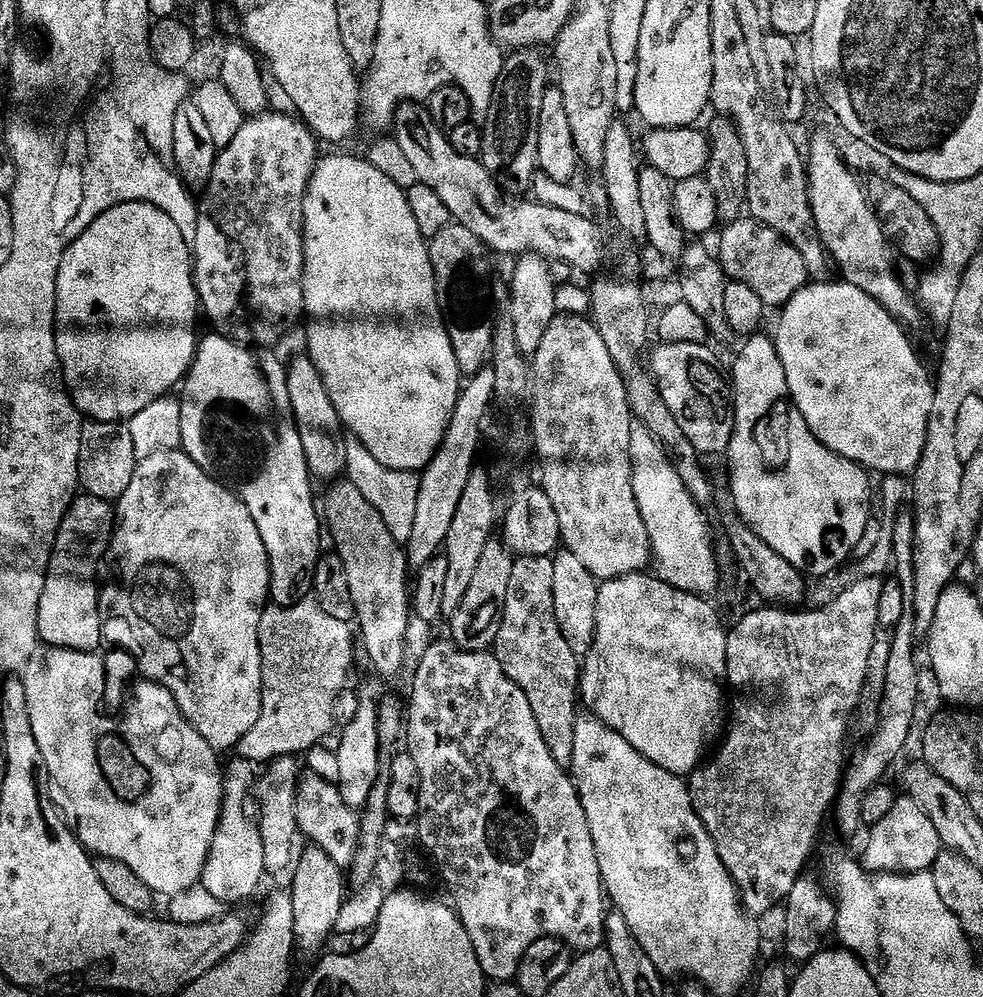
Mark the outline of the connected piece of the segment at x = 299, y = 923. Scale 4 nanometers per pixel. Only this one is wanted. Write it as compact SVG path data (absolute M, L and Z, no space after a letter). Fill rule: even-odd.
M309 847L296 867L296 874L290 880L290 903L294 936L298 948L304 952L316 952L328 940L328 935L341 923L340 915L345 905L346 872L339 868L321 848Z

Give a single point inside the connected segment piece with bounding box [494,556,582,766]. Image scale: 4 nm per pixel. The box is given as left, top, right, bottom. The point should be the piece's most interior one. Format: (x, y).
(533, 649)

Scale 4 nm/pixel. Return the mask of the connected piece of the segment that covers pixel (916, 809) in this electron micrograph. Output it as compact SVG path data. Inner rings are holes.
M911 798L897 799L896 805L884 820L871 825L868 845L864 848L862 863L869 872L926 872L940 857L942 845L938 829L922 806Z

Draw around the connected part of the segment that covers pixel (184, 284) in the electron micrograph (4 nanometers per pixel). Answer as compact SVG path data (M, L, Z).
M117 204L111 211L104 213L88 231L83 232L80 239L68 249L64 257L64 267L60 272L60 299L59 307L76 308L80 320L88 324L85 332L75 336L72 332L61 331L58 339L62 345L60 350L60 366L64 373L64 382L68 385L68 393L72 395L72 401L76 408L85 417L91 418L97 424L115 424L130 422L134 417L145 412L149 406L157 400L165 399L168 392L180 379L189 375L190 369L196 359L198 351L198 339L196 340L196 319L201 319L202 305L200 302L200 290L198 276L194 271L194 252L188 249L188 240L185 229L180 227L170 214L162 209L155 208L152 204Z

